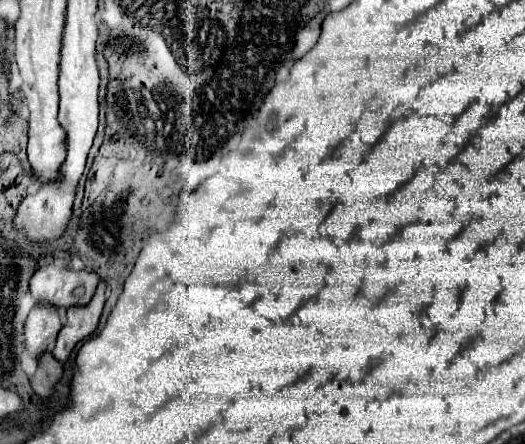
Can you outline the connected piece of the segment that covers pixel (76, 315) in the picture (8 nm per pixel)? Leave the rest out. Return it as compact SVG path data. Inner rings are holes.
M99 282L93 300L87 306L77 306L77 308L67 310L67 322L59 332L55 348L51 350L57 362L61 362L63 366L71 364L69 356L73 348L97 330L99 318L103 312L103 304L105 304L105 282Z

